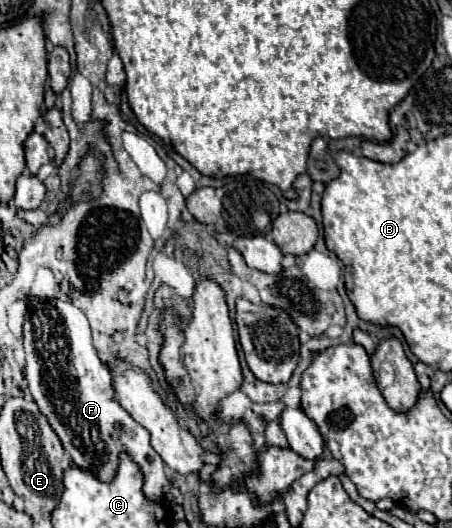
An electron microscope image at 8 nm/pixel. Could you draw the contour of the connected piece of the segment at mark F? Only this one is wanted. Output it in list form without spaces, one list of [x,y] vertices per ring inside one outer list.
[[[33,300],[25,312],[23,344],[27,354],[25,376],[29,392],[61,438],[71,462],[93,470],[97,478],[113,478],[117,454],[125,450],[141,470],[145,470],[145,496],[163,498],[171,488],[165,464],[149,444],[149,432],[115,402],[111,374],[91,344],[91,330],[85,314],[63,300],[53,300],[51,314],[51,300]]]

